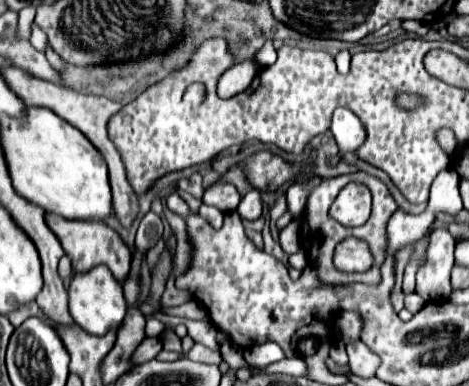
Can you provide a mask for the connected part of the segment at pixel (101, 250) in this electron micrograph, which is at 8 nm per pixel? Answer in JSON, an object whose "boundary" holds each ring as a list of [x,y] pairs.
{"boundary":[[[45,213],[45,223],[59,237],[67,257],[71,257],[71,263],[73,263],[75,271],[89,271],[91,267],[103,263],[111,269],[111,273],[117,281],[123,281],[129,275],[131,261],[123,261],[123,255],[119,255],[119,239],[121,237],[107,223],[103,223],[103,221],[57,219],[57,215],[49,215],[49,213]]]}

